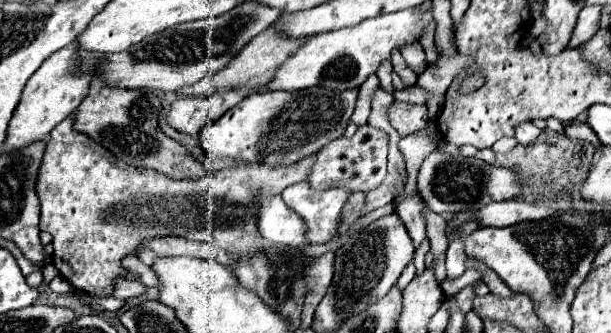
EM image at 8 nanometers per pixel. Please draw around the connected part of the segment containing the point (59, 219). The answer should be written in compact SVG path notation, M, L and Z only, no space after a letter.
M67 117L49 133L41 167L37 171L35 193L41 205L39 229L53 235L53 265L65 281L83 293L111 297L117 279L139 279L139 275L123 267L121 259L137 255L137 249L155 237L173 235L189 241L209 241L237 259L263 251L263 237L257 227L259 199L279 195L285 187L305 181L313 161L315 155L309 155L299 163L279 169L263 165L229 165L225 169L211 169L209 175L201 179L171 179L159 171L125 165L107 149L87 139L87 135L75 135L75 131L71 131L71 117Z

